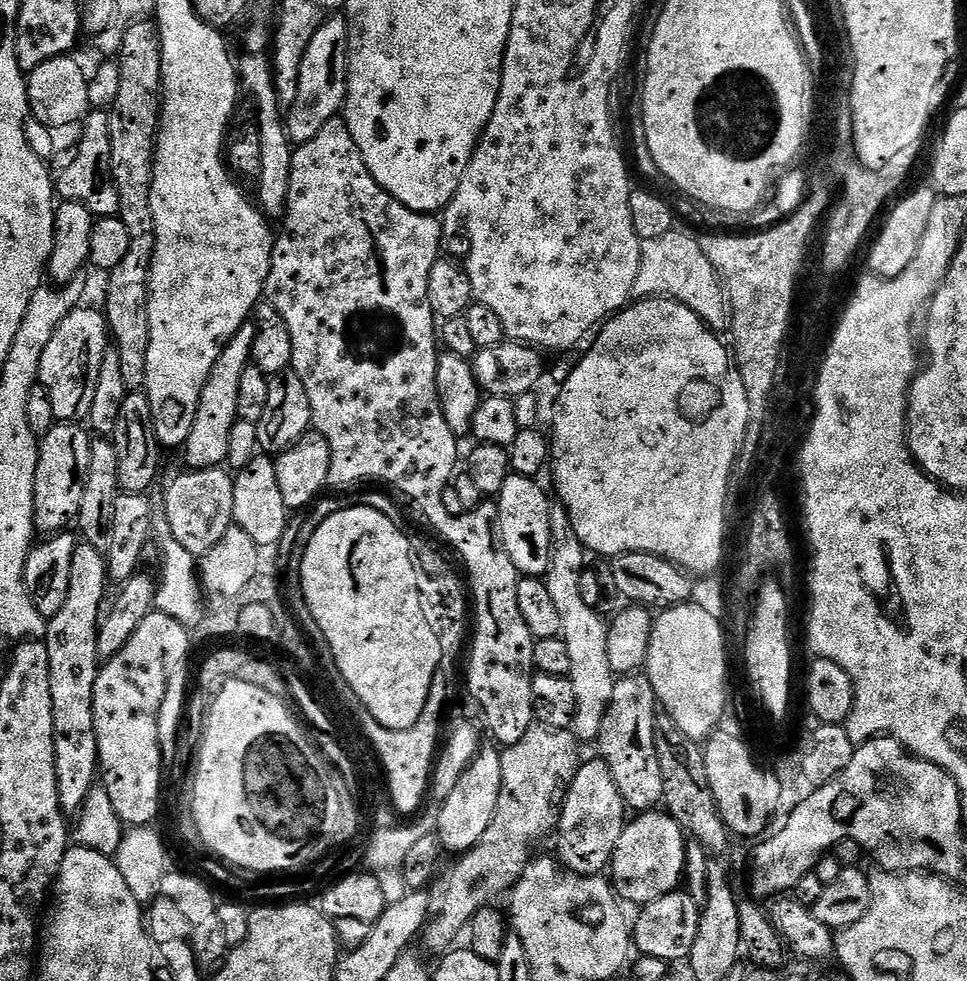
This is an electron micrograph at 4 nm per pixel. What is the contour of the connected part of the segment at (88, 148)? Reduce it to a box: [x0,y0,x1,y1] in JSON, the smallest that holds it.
[55,110,120,217]

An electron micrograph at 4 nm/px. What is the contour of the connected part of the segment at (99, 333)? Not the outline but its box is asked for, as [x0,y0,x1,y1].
[39,307,110,422]

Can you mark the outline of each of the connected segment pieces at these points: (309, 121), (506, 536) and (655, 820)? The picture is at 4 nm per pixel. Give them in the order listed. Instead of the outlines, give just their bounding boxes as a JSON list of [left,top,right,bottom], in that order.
[[286,15,348,146],[498,474,554,578],[610,810,689,906]]

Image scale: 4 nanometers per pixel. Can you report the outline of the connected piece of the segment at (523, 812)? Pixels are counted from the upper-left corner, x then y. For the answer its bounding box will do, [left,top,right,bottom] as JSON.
[422,722,582,954]

